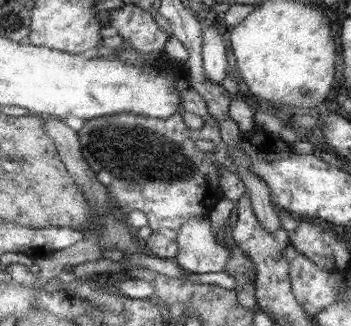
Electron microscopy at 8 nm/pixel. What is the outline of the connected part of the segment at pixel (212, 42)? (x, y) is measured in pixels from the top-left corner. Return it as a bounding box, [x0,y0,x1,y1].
[202,25,230,84]

